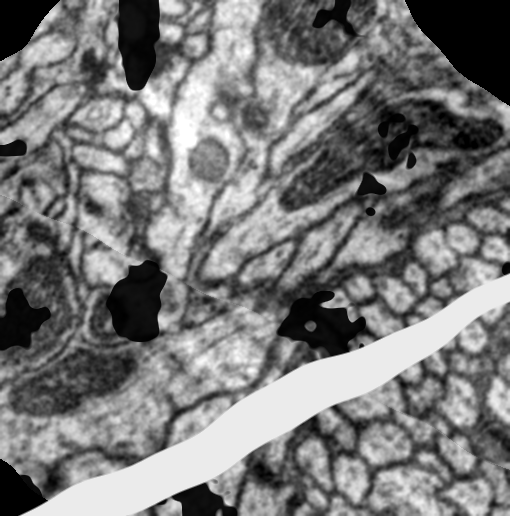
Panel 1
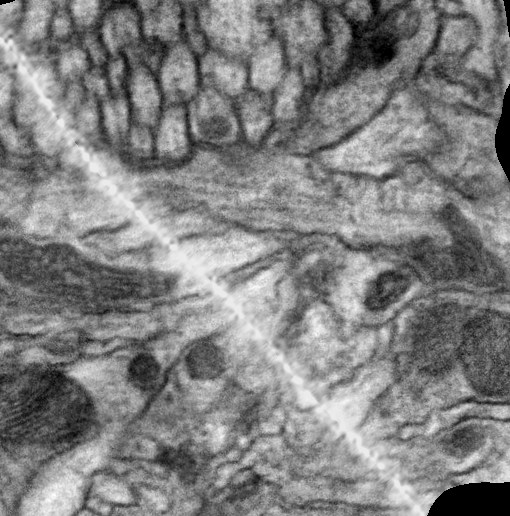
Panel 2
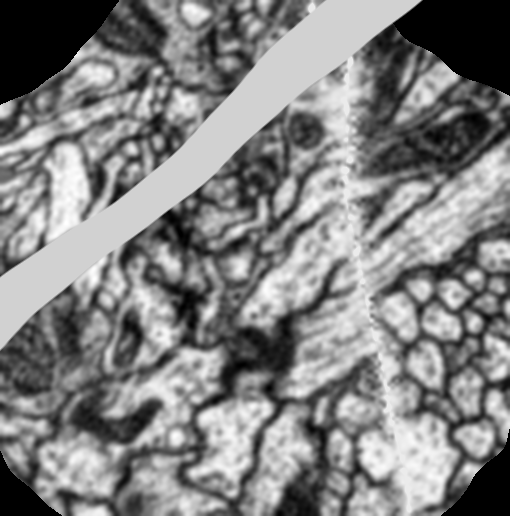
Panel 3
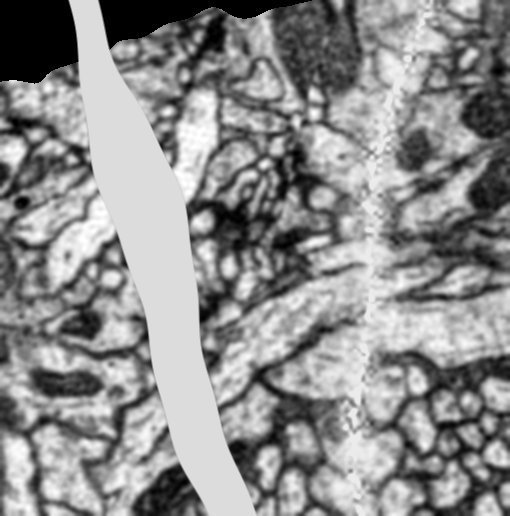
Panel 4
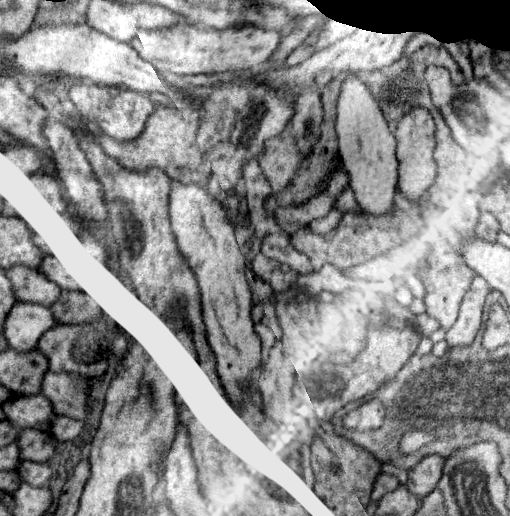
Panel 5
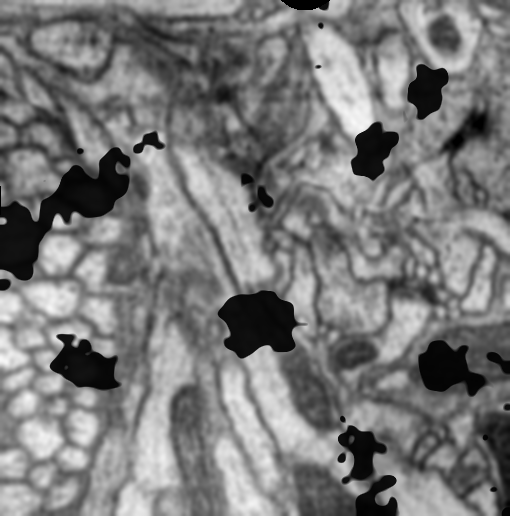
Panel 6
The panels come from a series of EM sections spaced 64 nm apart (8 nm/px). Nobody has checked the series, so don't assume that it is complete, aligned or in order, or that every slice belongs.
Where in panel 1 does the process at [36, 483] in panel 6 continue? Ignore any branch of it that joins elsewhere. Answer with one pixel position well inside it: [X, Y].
[493, 247]

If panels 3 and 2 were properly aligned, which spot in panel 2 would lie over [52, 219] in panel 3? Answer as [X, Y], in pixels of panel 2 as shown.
[378, 391]

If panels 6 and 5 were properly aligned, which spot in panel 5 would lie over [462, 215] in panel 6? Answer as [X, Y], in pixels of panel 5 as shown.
[491, 260]

